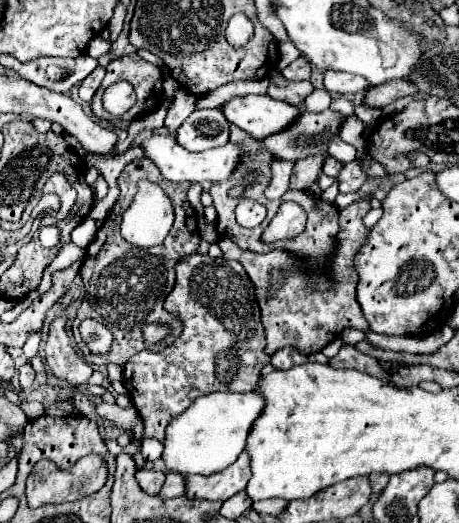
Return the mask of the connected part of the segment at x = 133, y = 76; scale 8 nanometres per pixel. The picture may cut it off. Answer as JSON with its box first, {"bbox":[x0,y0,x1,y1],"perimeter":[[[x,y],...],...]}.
{"bbox":[92,55,162,119],"perimeter":[[[124,55],[118,59],[112,59],[106,67],[106,77],[96,91],[92,99],[92,111],[100,119],[108,119],[108,113],[102,109],[102,93],[106,87],[118,81],[128,81],[134,91],[136,91],[136,103],[142,103],[148,107],[150,101],[150,111],[154,111],[162,99],[162,73],[156,65],[144,61],[142,57],[134,55]]]}

